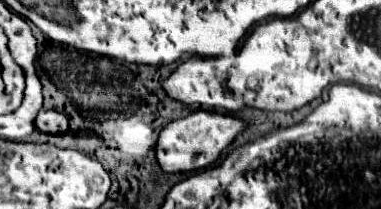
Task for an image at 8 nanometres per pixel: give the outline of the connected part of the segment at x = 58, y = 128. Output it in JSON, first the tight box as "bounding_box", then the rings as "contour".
{"bounding_box":[36,111,70,133],"contour":[[[40,111],[40,117],[36,117],[36,127],[48,133],[64,133],[70,129],[68,115],[60,111]]]}

